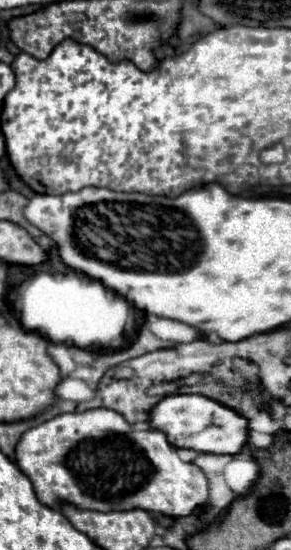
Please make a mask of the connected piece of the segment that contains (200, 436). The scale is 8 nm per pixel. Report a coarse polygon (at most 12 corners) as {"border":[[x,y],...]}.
{"border":[[201,394],[163,398],[151,428],[173,446],[239,454],[243,414]]}

